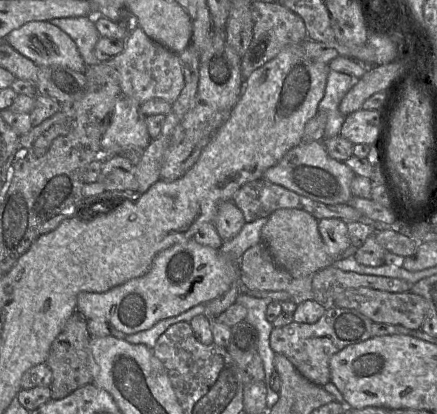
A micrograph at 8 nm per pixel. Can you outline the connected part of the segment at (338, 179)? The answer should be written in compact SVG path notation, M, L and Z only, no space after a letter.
M303 141L290 149L275 166L263 173L263 179L283 186L311 200L328 205L348 204L353 197L351 182L356 176L344 162L329 156L321 141Z

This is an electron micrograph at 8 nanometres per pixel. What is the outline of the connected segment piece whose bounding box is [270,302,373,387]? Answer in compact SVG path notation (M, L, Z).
M333 302L323 303L326 309L322 317L313 324L297 323L295 321L283 327L274 327L270 334L270 347L276 354L288 358L296 369L312 383L323 387L331 382L330 359L346 346L363 342L373 337L373 321L355 309L338 308Z

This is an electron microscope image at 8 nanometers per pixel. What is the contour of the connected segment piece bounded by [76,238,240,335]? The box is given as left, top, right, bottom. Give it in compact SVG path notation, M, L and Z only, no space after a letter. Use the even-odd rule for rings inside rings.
M194 239L175 244L160 252L153 260L151 270L144 276L131 279L104 293L80 292L77 296L76 312L87 320L108 322L126 335L136 334L152 328L160 320L177 316L199 304L206 304L225 294L231 286L240 281L240 261L225 256L220 249L203 246Z

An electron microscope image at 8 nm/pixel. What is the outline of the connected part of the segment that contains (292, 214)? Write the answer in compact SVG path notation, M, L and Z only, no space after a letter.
M278 209L268 216L261 229L261 243L266 246L274 263L295 278L309 276L339 260L331 257L326 251L318 230L318 220L301 209Z

